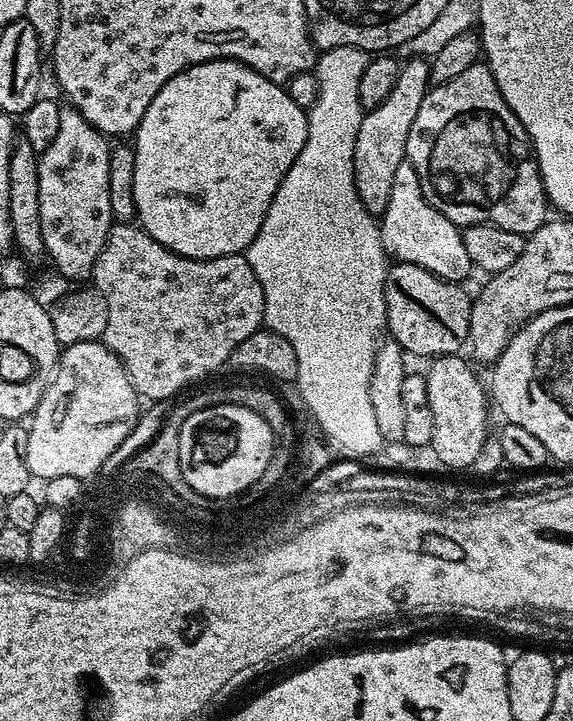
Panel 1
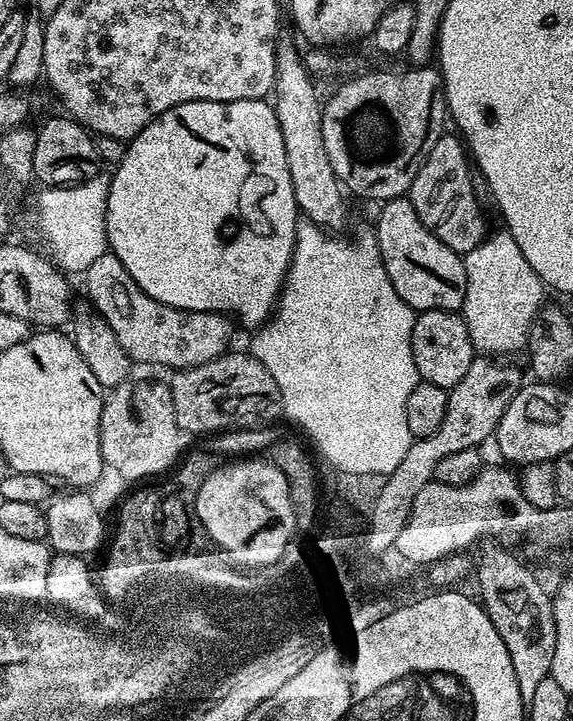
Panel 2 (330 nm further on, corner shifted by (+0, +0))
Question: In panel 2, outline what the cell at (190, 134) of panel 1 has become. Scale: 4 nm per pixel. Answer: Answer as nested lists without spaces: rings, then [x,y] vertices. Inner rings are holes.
[[[267,99],[182,102],[150,121],[137,136],[127,141],[125,148],[128,149],[125,150],[116,173],[111,173],[106,202],[106,238],[108,247],[118,258],[118,262],[126,266],[130,278],[134,278],[138,286],[142,286],[147,296],[158,302],[166,302],[166,306],[191,312],[222,312],[237,325],[245,324],[248,330],[259,328],[272,315],[276,301],[280,298],[280,289],[284,287],[284,279],[296,245],[298,223],[294,186],[290,182],[290,166],[286,166],[286,146],[282,143],[282,126],[278,126],[275,107]]]

